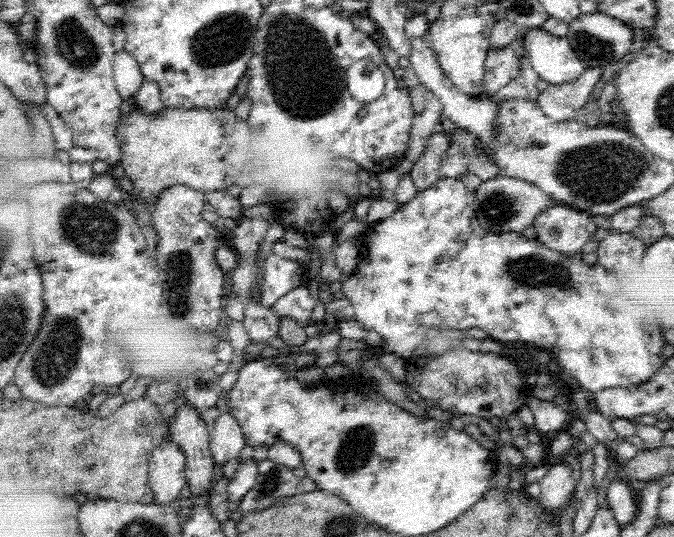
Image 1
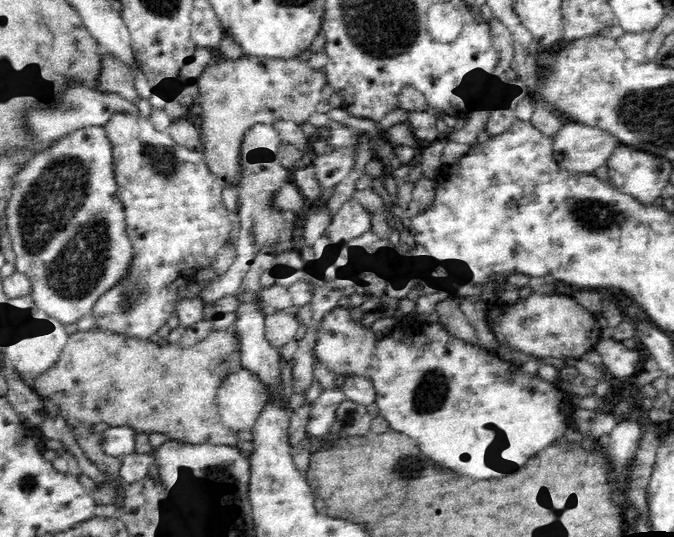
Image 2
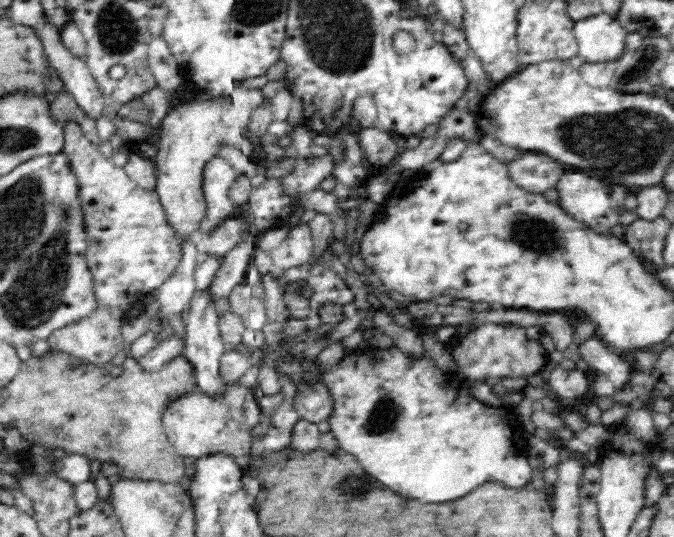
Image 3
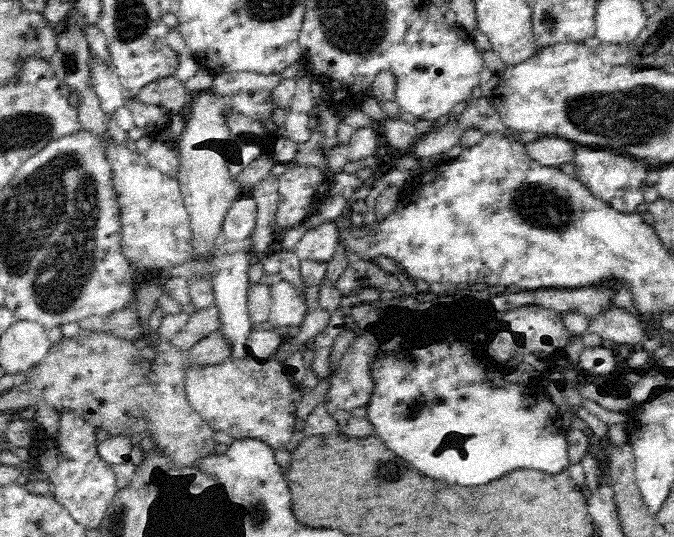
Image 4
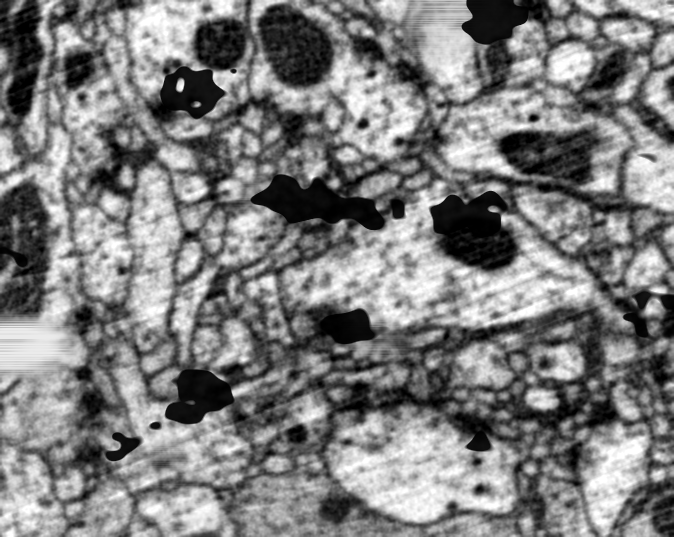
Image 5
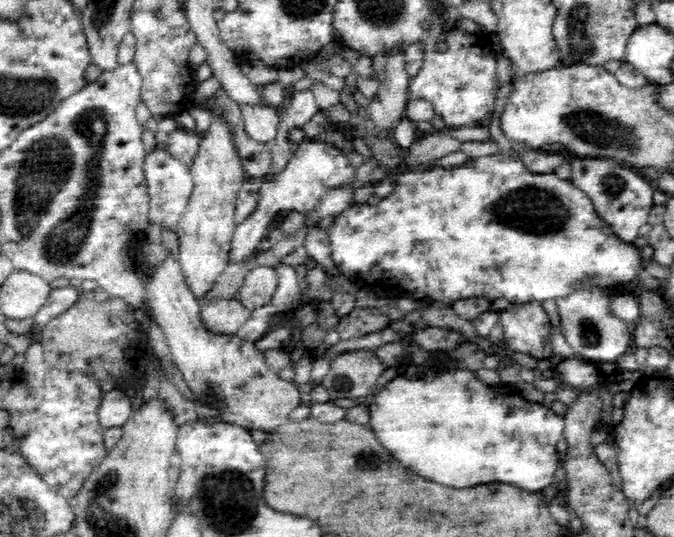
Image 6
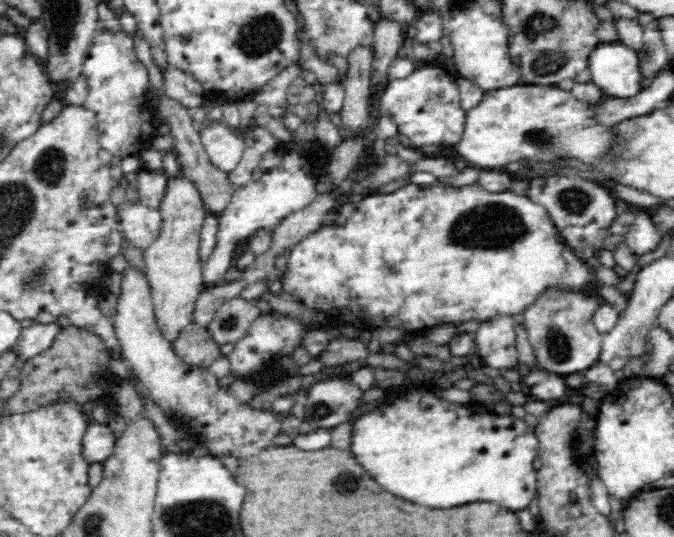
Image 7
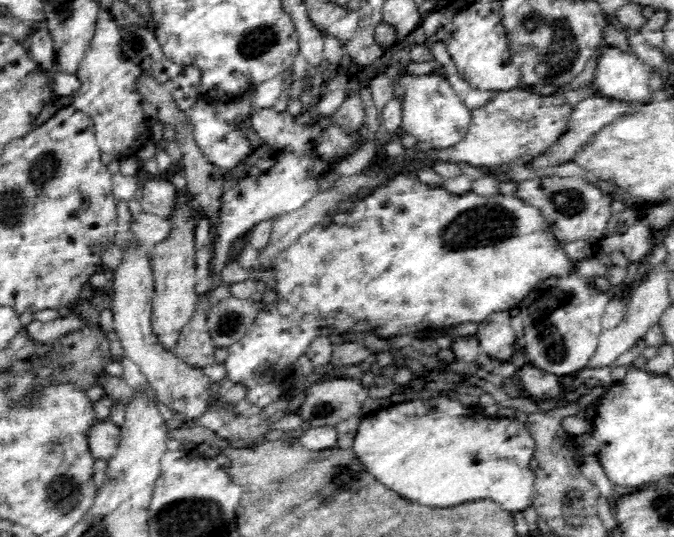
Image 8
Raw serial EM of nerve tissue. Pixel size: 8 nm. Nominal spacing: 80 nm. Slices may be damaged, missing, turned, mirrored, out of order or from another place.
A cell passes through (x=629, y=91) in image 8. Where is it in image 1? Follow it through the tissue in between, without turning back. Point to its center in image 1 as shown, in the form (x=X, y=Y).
(x=552, y=58)

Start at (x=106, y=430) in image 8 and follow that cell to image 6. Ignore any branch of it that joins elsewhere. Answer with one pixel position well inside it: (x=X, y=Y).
(x=115, y=409)

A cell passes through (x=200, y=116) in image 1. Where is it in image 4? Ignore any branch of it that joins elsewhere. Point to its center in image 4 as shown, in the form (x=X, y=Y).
(x=208, y=190)

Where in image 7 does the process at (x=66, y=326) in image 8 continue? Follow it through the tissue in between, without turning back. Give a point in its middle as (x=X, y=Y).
(x=34, y=340)

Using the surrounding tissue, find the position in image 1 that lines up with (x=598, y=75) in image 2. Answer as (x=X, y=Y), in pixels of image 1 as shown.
(x=521, y=131)

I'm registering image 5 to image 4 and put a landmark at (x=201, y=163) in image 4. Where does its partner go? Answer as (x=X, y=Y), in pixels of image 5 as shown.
(x=149, y=203)

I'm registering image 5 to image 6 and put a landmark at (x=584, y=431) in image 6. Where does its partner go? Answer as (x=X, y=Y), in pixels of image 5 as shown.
(x=545, y=454)

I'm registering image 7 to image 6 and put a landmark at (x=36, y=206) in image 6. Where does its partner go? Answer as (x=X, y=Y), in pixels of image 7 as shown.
(x=3, y=249)

